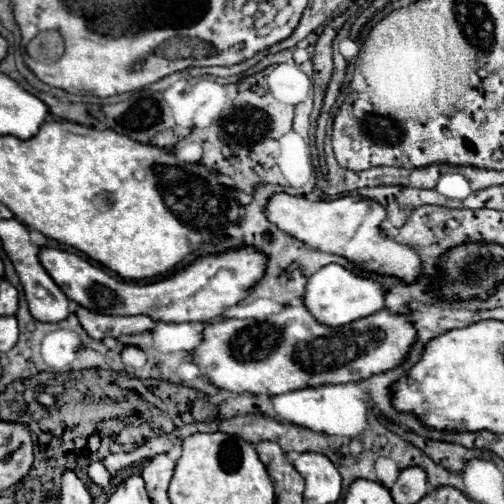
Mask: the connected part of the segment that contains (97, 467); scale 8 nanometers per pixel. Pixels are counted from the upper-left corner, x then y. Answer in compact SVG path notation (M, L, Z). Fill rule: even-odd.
M92 462L88 468L88 476L94 484L102 486L102 488L110 488L112 486L112 476L110 472L106 472L106 468L102 466L102 462Z

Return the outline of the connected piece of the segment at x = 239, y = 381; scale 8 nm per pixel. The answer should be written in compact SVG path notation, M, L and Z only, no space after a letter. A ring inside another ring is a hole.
M284 306L280 312L270 314L266 320L214 320L202 332L202 342L198 348L190 352L192 362L200 368L202 376L206 376L214 386L232 390L236 394L250 392L250 394L266 394L276 396L290 390L300 390L308 386L322 386L322 384L346 384L346 382L360 382L374 374L386 372L398 366L410 346L416 340L416 328L408 322L406 316L394 316L386 310L380 310L372 316L360 318L340 328L328 328L312 318L312 314L304 306Z

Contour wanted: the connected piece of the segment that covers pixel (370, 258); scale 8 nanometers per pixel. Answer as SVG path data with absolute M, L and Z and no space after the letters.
M274 194L266 206L266 214L268 220L286 234L314 246L320 252L344 256L362 274L394 276L404 284L414 284L422 276L424 266L418 250L408 244L400 244L382 232L380 224L386 220L386 208L382 208L382 204L376 200L344 196L336 200L312 202L308 198L296 198L290 194Z

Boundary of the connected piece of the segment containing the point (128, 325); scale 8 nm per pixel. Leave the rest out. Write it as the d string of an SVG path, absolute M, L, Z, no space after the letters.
M82 306L74 312L86 330L86 334L94 340L102 340L106 336L120 338L124 334L140 334L154 328L154 320L148 316L106 316L106 314L94 314Z

